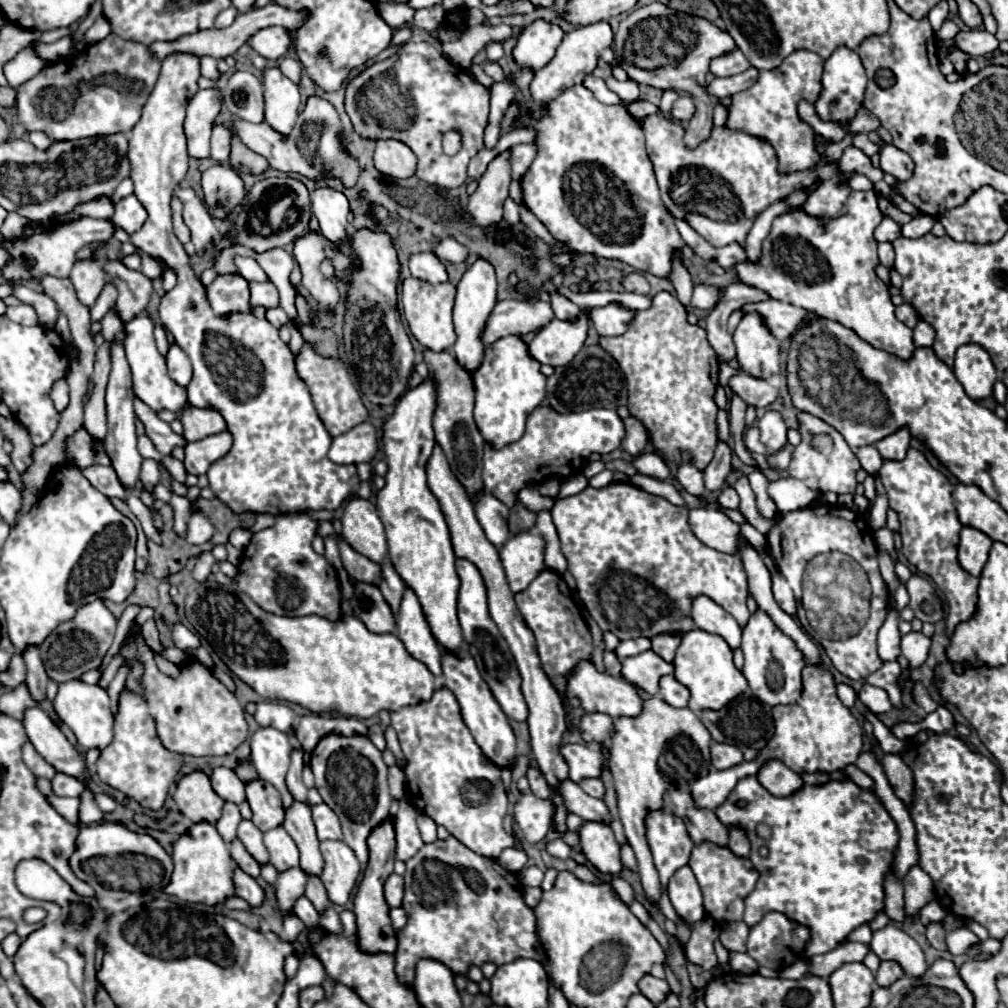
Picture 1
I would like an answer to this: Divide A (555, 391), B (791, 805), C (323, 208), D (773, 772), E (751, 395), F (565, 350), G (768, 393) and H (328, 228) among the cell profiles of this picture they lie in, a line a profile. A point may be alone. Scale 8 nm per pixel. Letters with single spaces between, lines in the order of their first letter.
A
B
C H
D
E G
F

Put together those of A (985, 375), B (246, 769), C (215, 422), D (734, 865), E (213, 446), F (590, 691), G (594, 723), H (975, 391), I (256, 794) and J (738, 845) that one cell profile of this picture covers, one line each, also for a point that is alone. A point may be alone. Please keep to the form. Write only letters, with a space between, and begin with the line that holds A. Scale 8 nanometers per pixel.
A H
B
C
D
E
F
G
I
J

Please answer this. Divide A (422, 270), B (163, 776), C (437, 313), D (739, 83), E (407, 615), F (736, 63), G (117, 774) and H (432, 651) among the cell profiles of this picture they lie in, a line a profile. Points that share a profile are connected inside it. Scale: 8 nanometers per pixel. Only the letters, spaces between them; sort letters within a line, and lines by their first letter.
A
B G
C
D
E H
F

